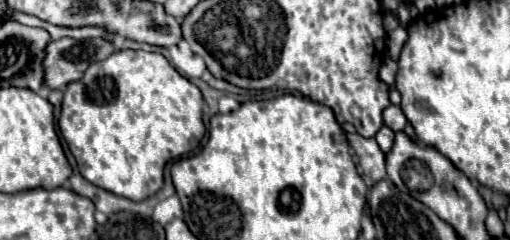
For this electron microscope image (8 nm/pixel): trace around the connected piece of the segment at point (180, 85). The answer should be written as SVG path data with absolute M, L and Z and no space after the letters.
M122 49L100 63L92 63L80 81L66 87L58 127L78 161L82 177L110 193L144 201L162 189L164 165L174 157L192 153L200 145L206 133L202 105L200 89L182 77L162 53Z

